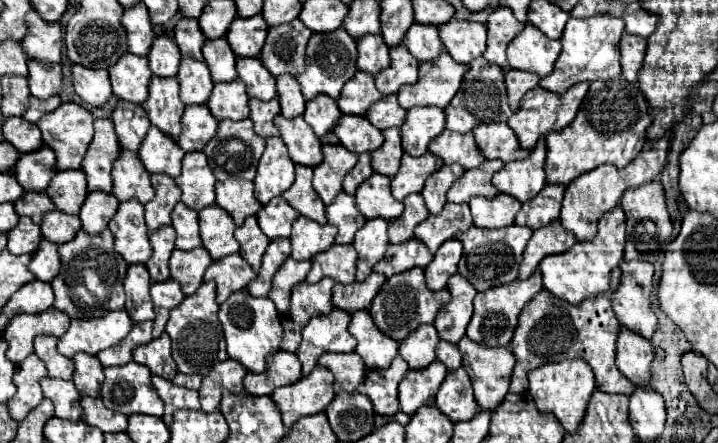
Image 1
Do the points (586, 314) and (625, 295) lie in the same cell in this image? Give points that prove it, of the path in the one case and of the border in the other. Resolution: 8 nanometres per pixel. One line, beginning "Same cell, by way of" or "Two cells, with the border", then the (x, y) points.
Two cells, with the border (619, 267), (622, 269), (622, 279), (618, 289), (612, 294), (611, 299), (612, 310), (621, 327)

